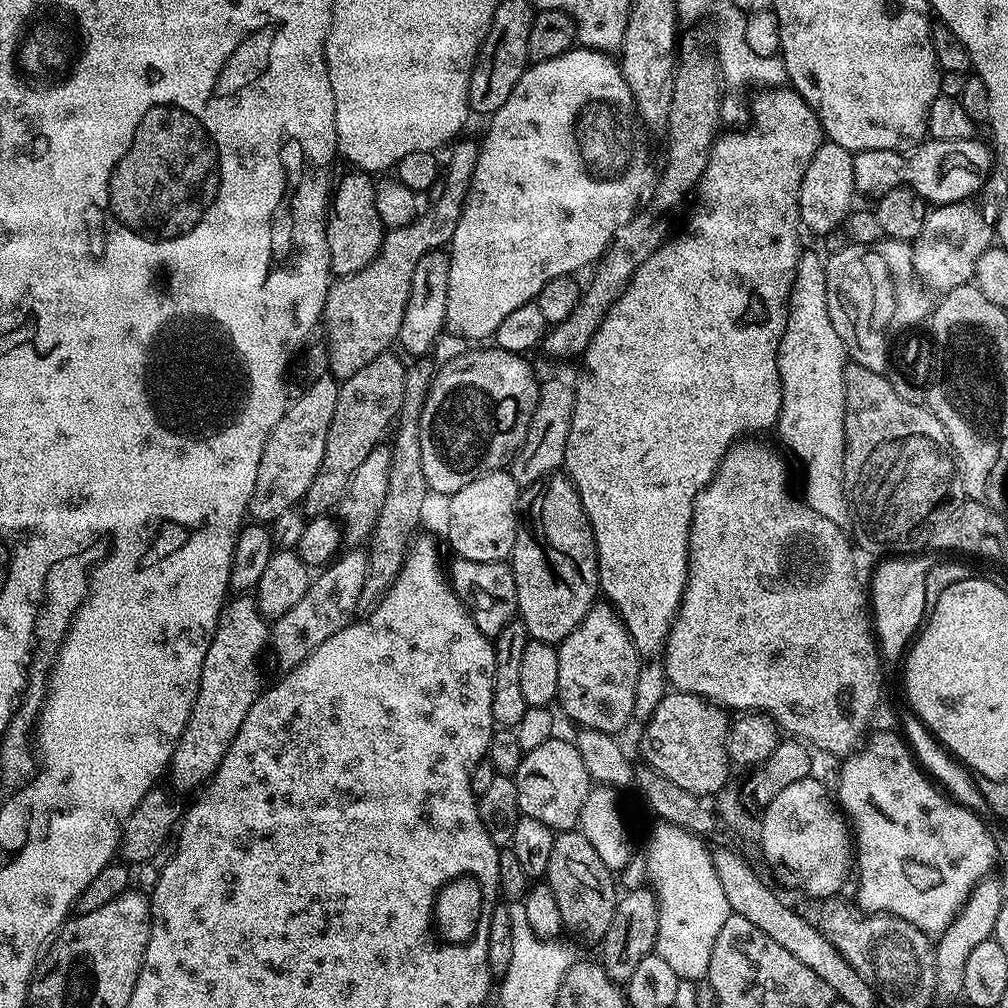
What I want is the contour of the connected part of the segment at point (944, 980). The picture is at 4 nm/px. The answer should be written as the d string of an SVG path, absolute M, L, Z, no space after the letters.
M981 878L972 887L964 905L960 907L960 913L946 926L946 930L939 933L935 941L936 949L936 991L941 997L959 997L964 990L966 978L966 961L970 953L980 945L992 939L994 922L998 922L998 910L1002 910L1002 902L1006 898L1006 892L1000 889L1000 884L991 878Z

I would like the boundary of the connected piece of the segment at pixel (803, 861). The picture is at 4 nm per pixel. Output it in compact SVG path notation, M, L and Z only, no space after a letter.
M815 775L802 778L763 805L758 844L764 847L764 856L789 868L796 880L812 896L832 898L848 880L854 868L854 836L849 821L837 801L824 789Z

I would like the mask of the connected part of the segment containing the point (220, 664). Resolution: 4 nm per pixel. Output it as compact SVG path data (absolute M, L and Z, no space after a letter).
M248 594L233 595L220 611L210 650L206 650L206 662L202 662L198 698L172 755L170 776L174 779L184 784L212 779L238 730L242 730L250 706L260 696L260 655L269 644L270 624L256 607L255 599Z

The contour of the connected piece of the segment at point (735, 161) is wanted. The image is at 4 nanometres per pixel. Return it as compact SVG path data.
M781 86L779 88L772 88L764 90L759 93L760 96L756 100L756 104L750 108L750 120L752 116L752 128L748 128L745 132L736 132L740 130L728 130L717 139L716 143L712 145L712 153L706 164L706 170L702 174L698 185L698 195L695 197L696 205L692 208L692 217L688 220L688 225L684 228L684 233L681 234L677 240L672 240L669 244L661 243L654 254L650 258L646 258L646 262L642 262L642 266L638 268L636 273L632 275L632 281L626 286L626 290L618 298L618 302L614 302L614 306L610 306L610 310L604 316L602 326L598 326L598 330L594 334L594 338L590 338L588 349L584 352L582 363L584 369L580 372L580 381L575 381L574 391L576 393L576 401L574 402L574 414L570 422L570 438L566 438L566 454L564 455L563 471L566 473L568 480L571 481L573 487L576 488L577 494L580 495L581 504L584 507L584 513L588 519L588 525L592 528L592 537L596 543L596 569L600 575L599 591L602 593L603 599L614 609L620 621L624 624L624 629L630 634L630 638L634 642L637 652L641 657L648 658L648 656L659 657L664 651L664 645L668 642L668 635L672 630L672 624L676 620L676 611L680 609L680 604L684 600L684 587L688 581L688 539L690 538L690 526L692 525L692 515L694 514L694 502L696 496L706 485L714 478L717 468L720 467L721 460L727 455L730 448L733 447L741 438L752 438L755 432L764 432L775 429L776 420L780 416L780 407L782 406L782 382L778 374L778 349L780 349L780 339L784 333L784 322L788 319L788 294L792 290L792 277L796 274L796 267L800 261L800 253L802 245L800 240L796 237L796 228L798 229L798 205L800 203L800 183L806 174L806 166L810 166L810 158L814 158L814 154L820 148L822 143L822 129L820 127L820 120L816 117L816 111L806 103L799 94L796 93L795 88L791 86Z

